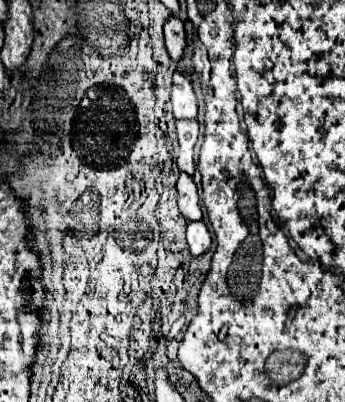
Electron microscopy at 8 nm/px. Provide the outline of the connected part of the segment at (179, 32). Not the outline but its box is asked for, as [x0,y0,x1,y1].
[164,16,186,62]

